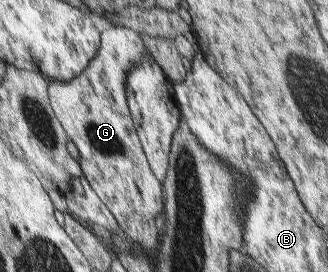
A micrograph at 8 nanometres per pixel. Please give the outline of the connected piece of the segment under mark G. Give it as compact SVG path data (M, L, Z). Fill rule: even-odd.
M113 25L104 29L101 34L102 45L99 55L91 61L82 76L74 81L48 80L48 95L50 105L62 124L68 139L76 145L85 180L93 189L100 201L116 219L120 234L132 241L138 250L149 251L158 245L158 229L154 225L154 217L162 213L162 185L156 179L156 173L144 150L143 143L137 131L135 117L129 104L128 77L140 67L140 61L154 57L148 53L147 45L141 35L124 25Z

